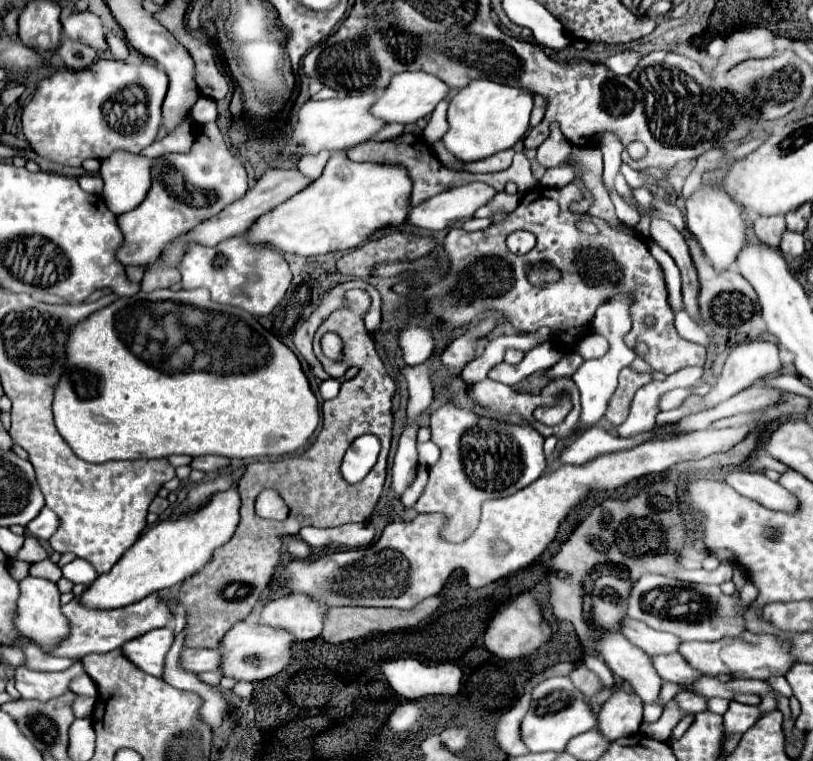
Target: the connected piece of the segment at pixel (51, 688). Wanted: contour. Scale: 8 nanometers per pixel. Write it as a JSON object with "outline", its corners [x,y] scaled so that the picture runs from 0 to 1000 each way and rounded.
{"outline":[[[92,866],[87,879],[80,882],[38,882],[31,876],[21,876],[18,882],[18,903],[26,911],[28,919],[48,919],[48,921],[60,921],[65,916],[73,916],[85,908],[85,898],[102,887],[102,869]]]}

